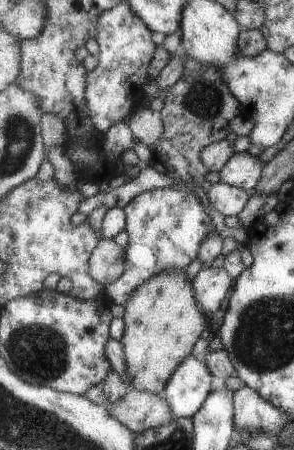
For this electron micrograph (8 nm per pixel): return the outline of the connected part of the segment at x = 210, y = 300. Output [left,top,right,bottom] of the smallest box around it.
[194,266,236,314]

